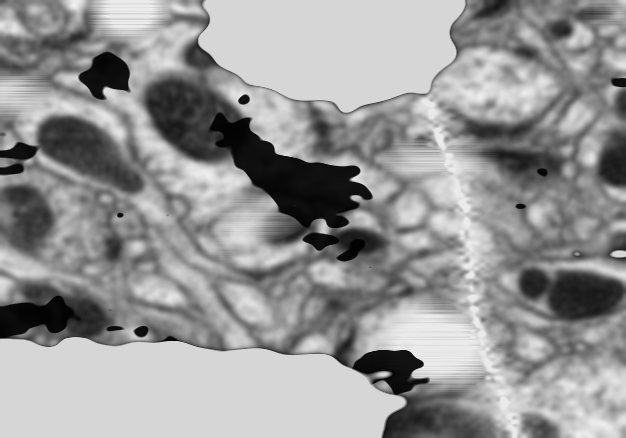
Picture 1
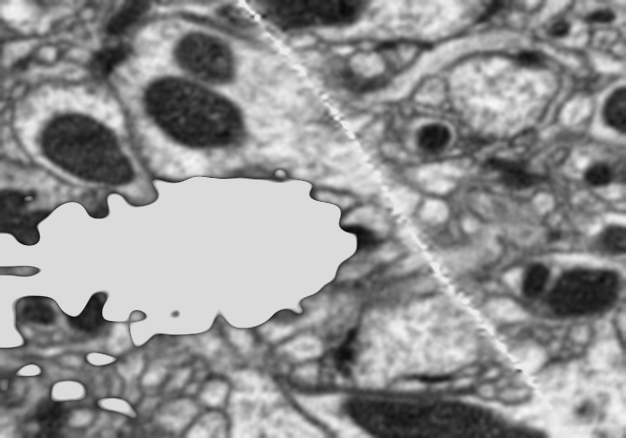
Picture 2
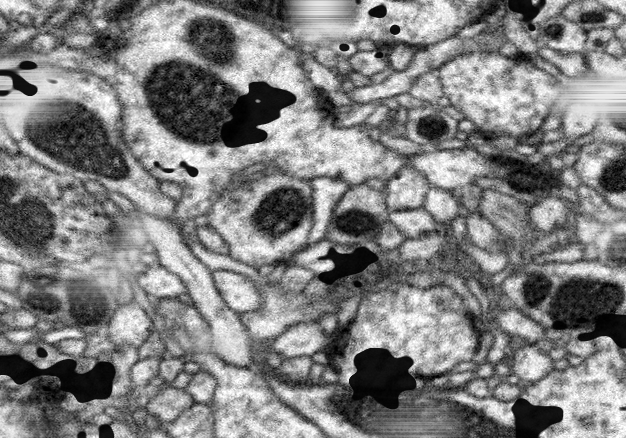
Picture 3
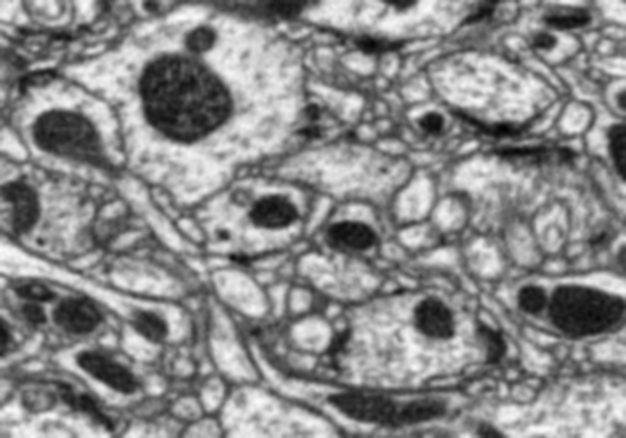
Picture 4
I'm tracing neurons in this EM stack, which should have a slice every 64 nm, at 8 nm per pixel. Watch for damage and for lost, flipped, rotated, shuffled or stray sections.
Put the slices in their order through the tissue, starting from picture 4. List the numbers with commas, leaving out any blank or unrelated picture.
4, 1, 3, 2

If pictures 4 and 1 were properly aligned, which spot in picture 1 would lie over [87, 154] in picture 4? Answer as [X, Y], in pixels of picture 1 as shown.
[95, 162]

